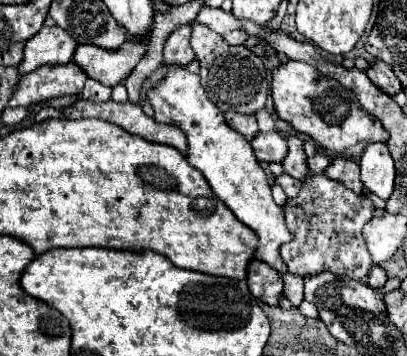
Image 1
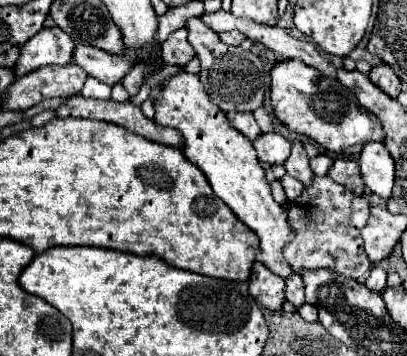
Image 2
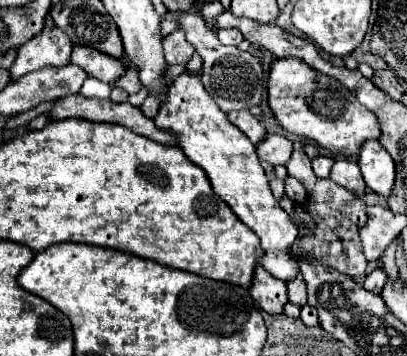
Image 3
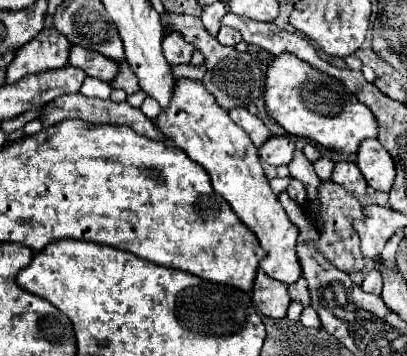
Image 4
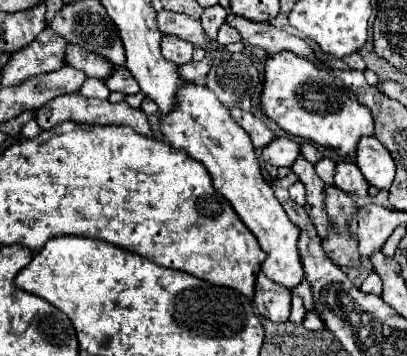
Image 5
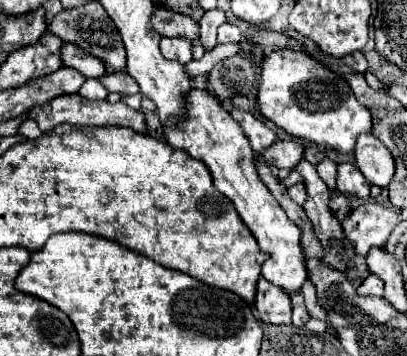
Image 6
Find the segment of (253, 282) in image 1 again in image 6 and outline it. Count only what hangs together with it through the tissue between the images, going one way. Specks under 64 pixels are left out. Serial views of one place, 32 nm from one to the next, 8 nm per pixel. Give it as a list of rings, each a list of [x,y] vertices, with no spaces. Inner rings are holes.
[[[260,278],[256,302],[260,320],[266,324],[292,324],[292,304],[286,292],[280,292],[274,284]]]

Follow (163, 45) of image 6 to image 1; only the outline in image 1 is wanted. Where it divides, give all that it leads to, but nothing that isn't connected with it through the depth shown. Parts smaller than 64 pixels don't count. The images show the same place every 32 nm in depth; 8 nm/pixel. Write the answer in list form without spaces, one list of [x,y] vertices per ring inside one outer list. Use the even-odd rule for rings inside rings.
[[[184,24],[168,36],[164,44],[164,62],[188,66],[192,60],[194,60],[194,52],[190,46],[190,26]]]

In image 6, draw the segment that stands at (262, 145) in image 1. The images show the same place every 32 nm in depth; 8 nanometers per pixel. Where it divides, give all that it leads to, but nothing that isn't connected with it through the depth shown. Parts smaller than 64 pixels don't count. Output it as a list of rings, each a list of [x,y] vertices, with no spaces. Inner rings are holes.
[[[278,140],[268,150],[262,152],[262,160],[266,164],[270,164],[270,166],[276,166],[276,168],[294,170],[296,164],[300,164],[300,160],[304,160],[304,152],[306,152],[306,144],[304,142]]]

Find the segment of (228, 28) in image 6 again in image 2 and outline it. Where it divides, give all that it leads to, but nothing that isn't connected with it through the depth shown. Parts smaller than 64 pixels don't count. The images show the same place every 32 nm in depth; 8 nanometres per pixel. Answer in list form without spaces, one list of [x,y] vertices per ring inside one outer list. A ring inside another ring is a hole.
[[[238,30],[220,32],[218,36],[220,36],[220,40],[222,40],[224,44],[230,44],[230,46],[240,46],[240,44],[242,44],[242,40],[244,40],[244,34],[240,34]]]

